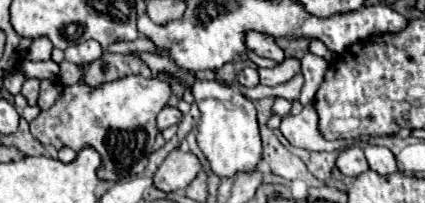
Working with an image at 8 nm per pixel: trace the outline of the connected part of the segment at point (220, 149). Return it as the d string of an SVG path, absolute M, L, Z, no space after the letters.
M196 80L192 84L192 94L202 112L198 124L198 146L210 160L212 172L230 178L238 172L254 170L262 160L262 140L254 104L234 88L210 80Z

